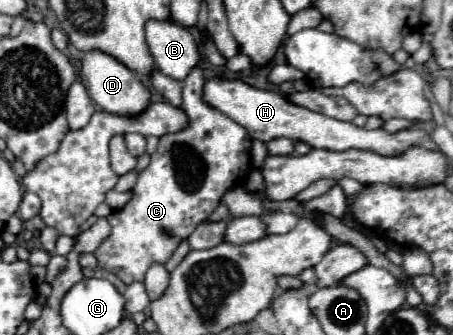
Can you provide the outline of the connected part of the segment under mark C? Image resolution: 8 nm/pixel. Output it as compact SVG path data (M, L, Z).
M194 68L188 78L182 82L182 108L188 114L188 126L176 134L164 134L158 142L158 150L152 154L150 166L140 172L136 186L132 188L132 198L120 210L114 210L106 220L112 226L110 236L96 248L94 256L98 266L114 272L124 284L144 282L146 270L152 264L166 264L172 252L182 240L186 240L192 230L208 220L208 216L218 208L226 190L238 186L250 170L250 144L246 130L238 126L232 118L204 102L204 76L200 68Z

